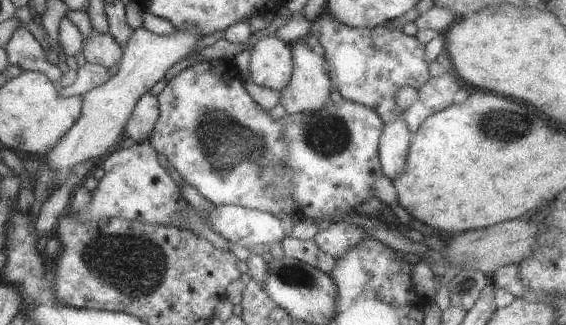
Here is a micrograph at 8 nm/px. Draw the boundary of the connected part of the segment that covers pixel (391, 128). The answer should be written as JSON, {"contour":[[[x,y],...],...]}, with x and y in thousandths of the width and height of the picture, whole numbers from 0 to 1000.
{"contour":[[[710,369],[677,378],[666,443],[666,483],[673,535],[691,560],[714,511],[723,428],[724,406]]]}

